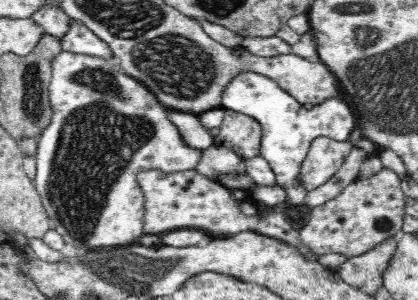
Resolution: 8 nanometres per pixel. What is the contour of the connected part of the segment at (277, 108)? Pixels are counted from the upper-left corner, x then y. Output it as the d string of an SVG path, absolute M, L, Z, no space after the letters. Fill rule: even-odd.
M240 70L239 74L230 79L229 85L222 93L220 108L199 113L202 127L208 130L219 127L225 110L250 115L261 125L259 154L269 162L275 175L275 183L287 191L292 204L302 202L309 192L304 180L300 178L300 169L310 153L312 141L320 137L349 141L356 127L354 113L348 104L330 100L308 110L296 98L283 91L272 78L252 70Z

